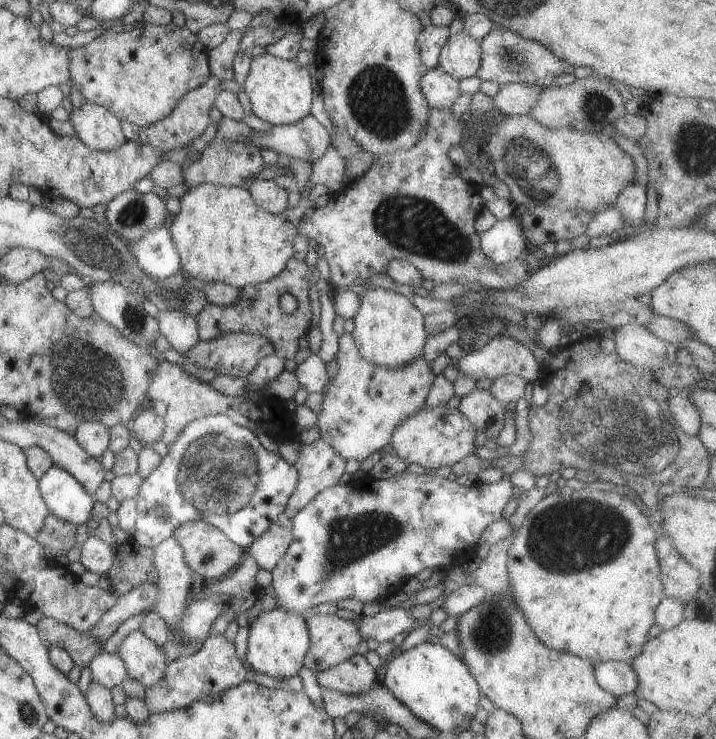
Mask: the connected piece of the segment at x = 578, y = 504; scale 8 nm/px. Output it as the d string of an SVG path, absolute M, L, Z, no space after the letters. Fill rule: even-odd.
M561 487L550 494L543 495L541 500L531 508L525 516L523 524L518 528L516 535L511 541L511 546L507 549L506 555L506 590L514 600L514 605L523 613L530 629L535 636L547 648L559 650L559 652L569 652L573 656L582 659L589 659L591 662L616 660L629 663L636 657L645 644L647 631L654 624L654 610L657 603L663 598L661 592L661 574L659 573L658 556L655 555L655 531L650 526L649 520L641 513L629 499L609 491L599 489L569 489Z

